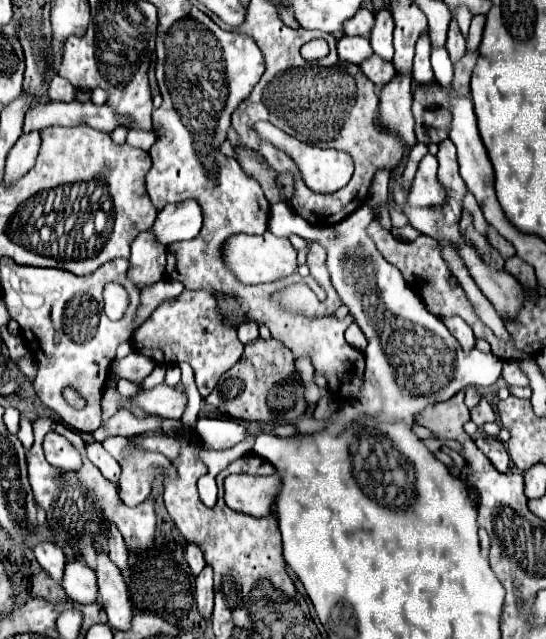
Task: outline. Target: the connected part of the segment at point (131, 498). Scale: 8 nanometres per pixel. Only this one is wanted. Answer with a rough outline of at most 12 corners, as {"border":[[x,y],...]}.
{"border":[[127,438],[103,446],[121,466],[119,496],[127,506],[151,492],[157,464],[167,458],[131,450]]}

